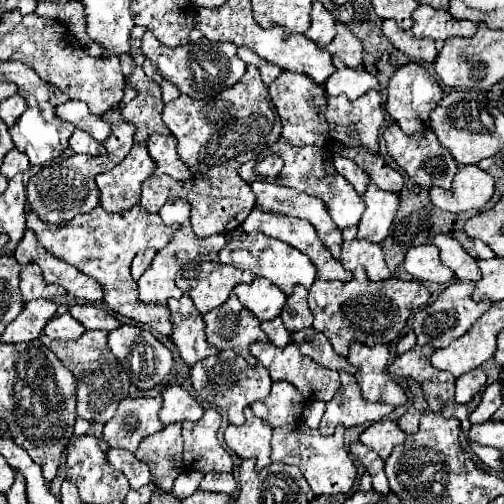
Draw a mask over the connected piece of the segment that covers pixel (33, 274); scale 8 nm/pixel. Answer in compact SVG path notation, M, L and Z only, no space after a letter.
M29 264L29 266L21 266L21 296L23 296L23 302L29 302L29 300L35 300L35 298L55 298L59 294L65 294L61 286L55 286L55 284L49 284L41 278L41 272L35 264Z

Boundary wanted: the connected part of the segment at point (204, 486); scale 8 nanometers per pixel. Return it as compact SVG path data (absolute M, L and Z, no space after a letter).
M209 472L201 480L201 490L205 492L223 492L223 494L233 494L237 484L233 480L233 474L221 474L221 472Z

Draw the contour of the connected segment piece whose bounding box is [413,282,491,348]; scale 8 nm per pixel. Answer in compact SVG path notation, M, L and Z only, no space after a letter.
M457 282L445 288L433 304L421 308L413 318L413 332L417 334L417 344L421 346L433 344L435 348L443 348L451 340L463 336L491 306L488 298L480 301L471 300L471 292L473 292L473 282Z

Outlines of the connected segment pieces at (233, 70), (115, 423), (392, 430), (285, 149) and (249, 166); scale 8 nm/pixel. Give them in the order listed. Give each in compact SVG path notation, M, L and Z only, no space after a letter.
M145 32L141 42L145 58L149 58L157 66L161 76L173 82L181 90L181 94L187 94L193 100L201 100L205 96L213 96L213 92L231 88L245 74L245 62L237 58L237 46L233 46L231 42L211 42L207 38L201 38L177 48L167 48L151 32Z
M161 396L121 400L117 414L103 428L103 442L109 448L125 448L135 452L143 438L163 430L157 416L161 402Z
M381 420L381 422L375 422L369 428L365 428L365 432L359 436L359 440L365 446L369 446L371 450L375 450L385 460L397 444L405 442L405 436L407 434L403 430L399 430L397 422Z
M279 138L269 150L273 154L281 156L285 160L285 164L283 164L283 170L281 170L279 178L265 178L267 182L289 186L289 188L295 188L295 190L305 192L309 196L321 198L325 202L327 210L329 210L329 216L333 218L333 222L341 230L347 228L347 226L357 226L359 224L359 218L365 212L365 202L355 192L355 188L341 174L337 174L337 170L331 164L331 156L325 150L321 150L317 146L311 146L311 152L309 152L309 146L305 146L305 148L293 148L293 146L289 146L285 142L285 138Z
M250 160L249 162L243 164L241 168L239 169L239 174L241 174L241 178L245 180L245 182L255 182L255 181L261 181L263 178L259 177L255 172L254 172L254 167L257 163L257 160Z

